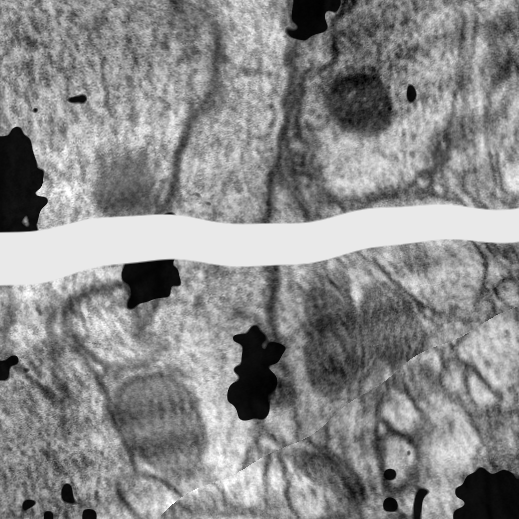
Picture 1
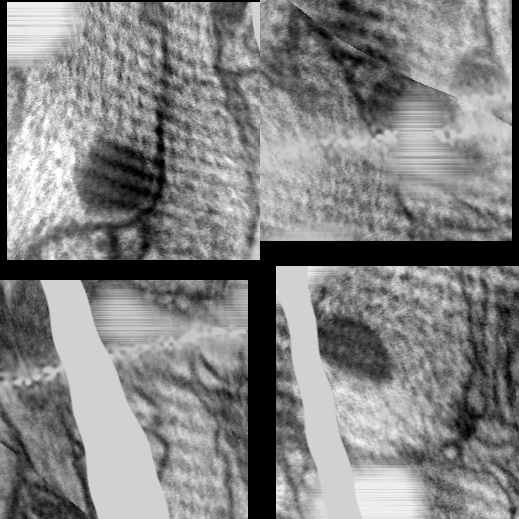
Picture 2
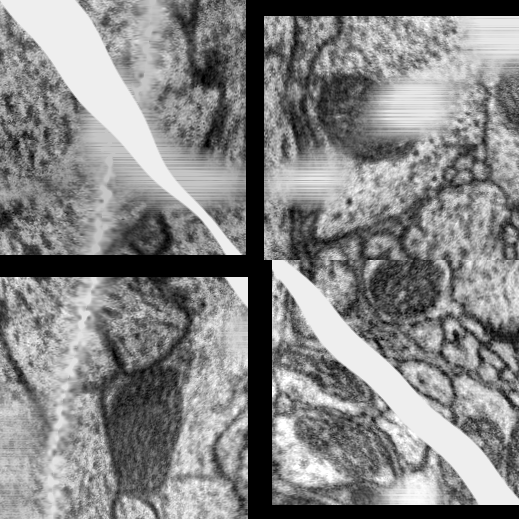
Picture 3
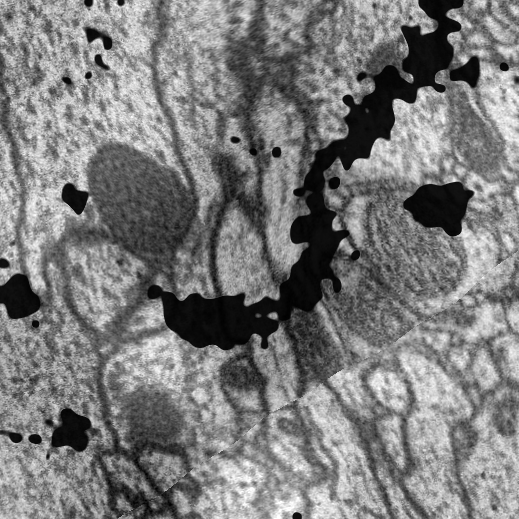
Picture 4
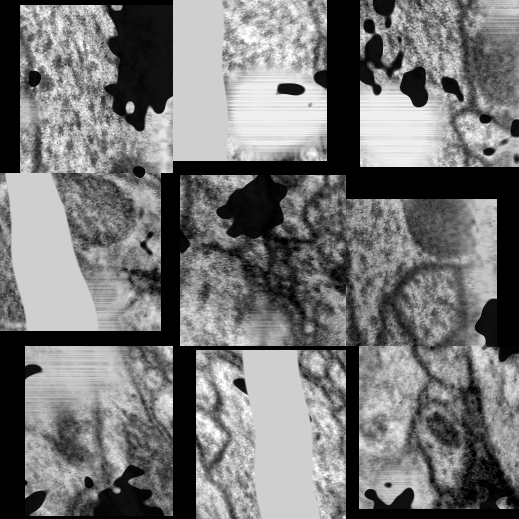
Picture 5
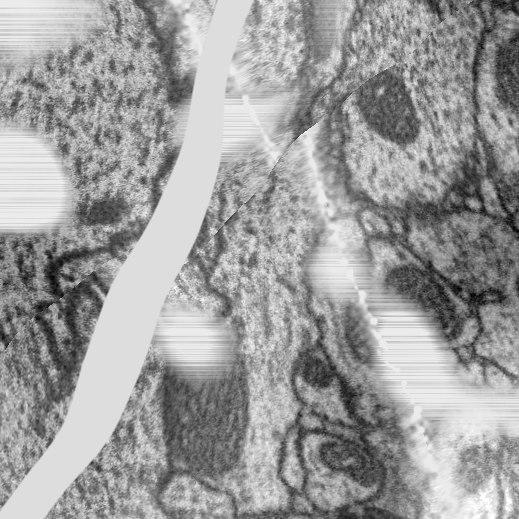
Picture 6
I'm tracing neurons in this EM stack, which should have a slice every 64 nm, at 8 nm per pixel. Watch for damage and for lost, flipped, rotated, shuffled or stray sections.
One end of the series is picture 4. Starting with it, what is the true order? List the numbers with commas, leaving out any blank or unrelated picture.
4, 5, 2, 1, 6, 3

